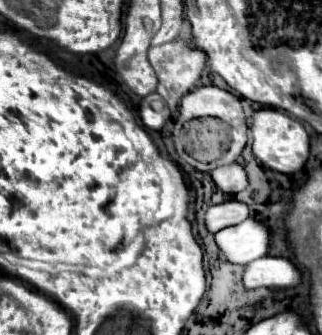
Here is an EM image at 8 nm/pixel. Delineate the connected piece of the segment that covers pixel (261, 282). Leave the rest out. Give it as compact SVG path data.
M264 256L246 266L246 288L296 288L302 282L302 272L282 256Z

